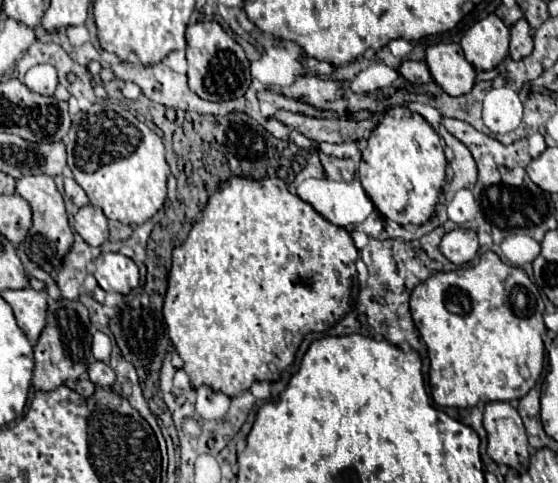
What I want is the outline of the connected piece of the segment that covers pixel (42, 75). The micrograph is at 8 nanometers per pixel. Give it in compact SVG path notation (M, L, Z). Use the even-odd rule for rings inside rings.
M38 64L34 68L30 68L24 76L24 84L42 96L52 96L56 86L58 86L58 76L56 76L56 68L52 64Z

